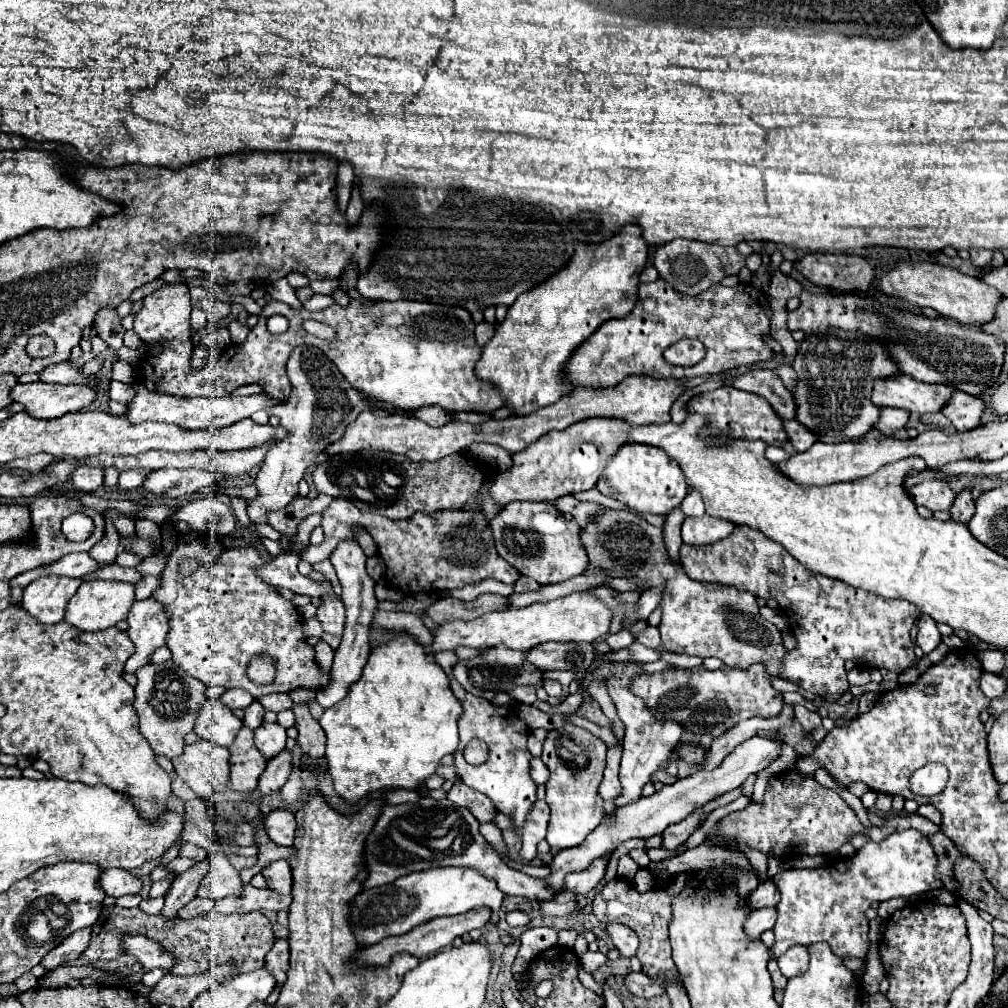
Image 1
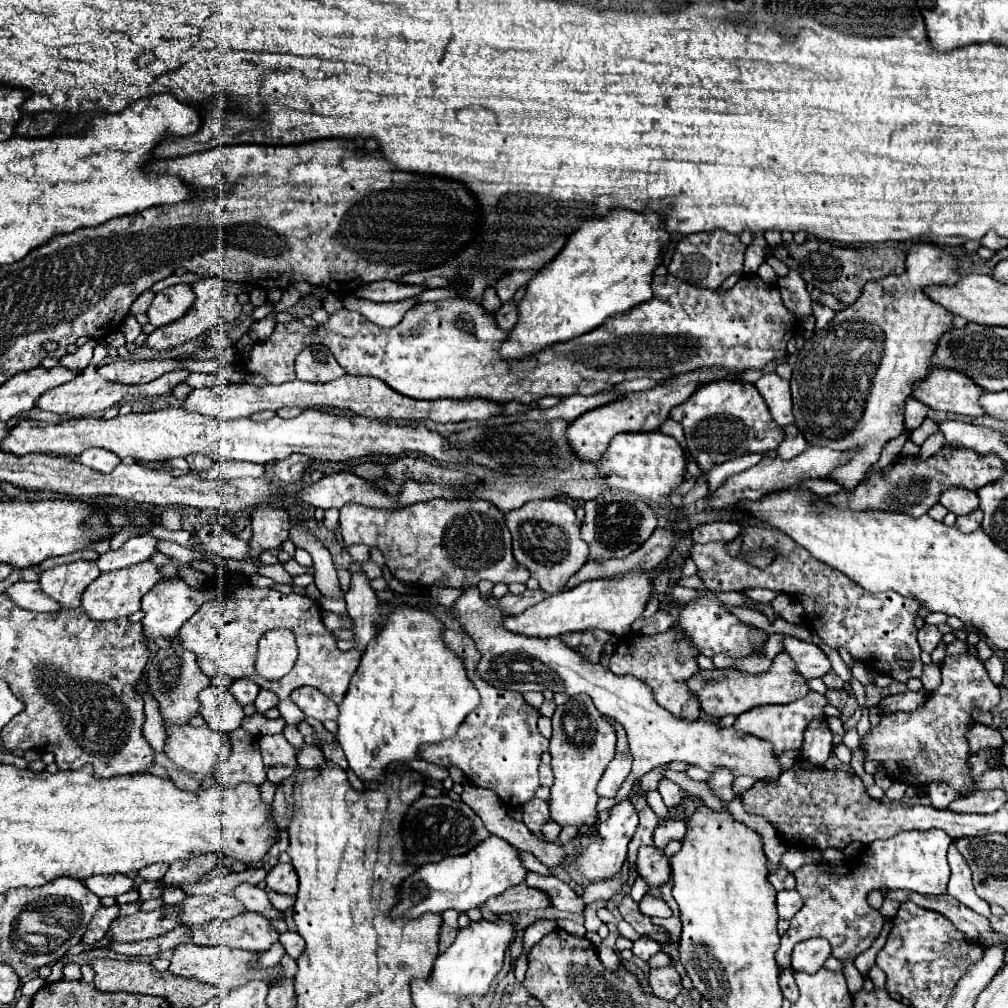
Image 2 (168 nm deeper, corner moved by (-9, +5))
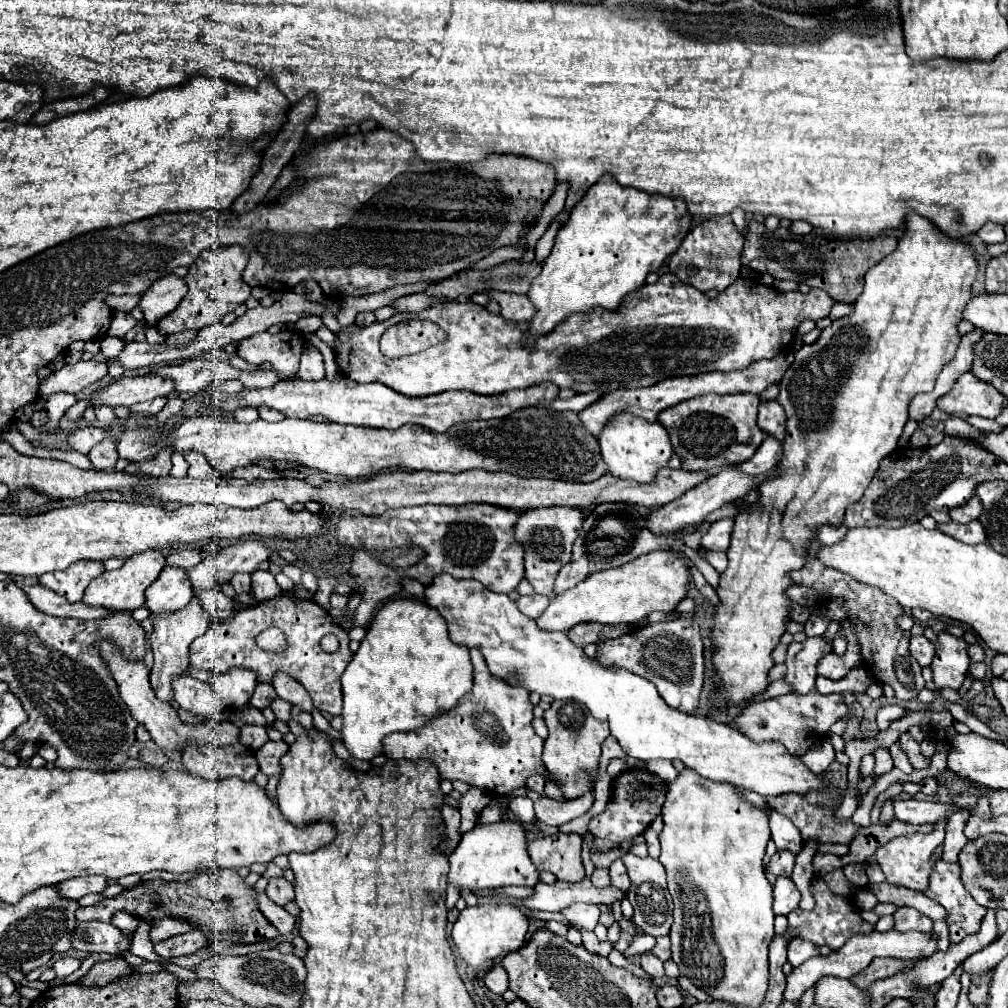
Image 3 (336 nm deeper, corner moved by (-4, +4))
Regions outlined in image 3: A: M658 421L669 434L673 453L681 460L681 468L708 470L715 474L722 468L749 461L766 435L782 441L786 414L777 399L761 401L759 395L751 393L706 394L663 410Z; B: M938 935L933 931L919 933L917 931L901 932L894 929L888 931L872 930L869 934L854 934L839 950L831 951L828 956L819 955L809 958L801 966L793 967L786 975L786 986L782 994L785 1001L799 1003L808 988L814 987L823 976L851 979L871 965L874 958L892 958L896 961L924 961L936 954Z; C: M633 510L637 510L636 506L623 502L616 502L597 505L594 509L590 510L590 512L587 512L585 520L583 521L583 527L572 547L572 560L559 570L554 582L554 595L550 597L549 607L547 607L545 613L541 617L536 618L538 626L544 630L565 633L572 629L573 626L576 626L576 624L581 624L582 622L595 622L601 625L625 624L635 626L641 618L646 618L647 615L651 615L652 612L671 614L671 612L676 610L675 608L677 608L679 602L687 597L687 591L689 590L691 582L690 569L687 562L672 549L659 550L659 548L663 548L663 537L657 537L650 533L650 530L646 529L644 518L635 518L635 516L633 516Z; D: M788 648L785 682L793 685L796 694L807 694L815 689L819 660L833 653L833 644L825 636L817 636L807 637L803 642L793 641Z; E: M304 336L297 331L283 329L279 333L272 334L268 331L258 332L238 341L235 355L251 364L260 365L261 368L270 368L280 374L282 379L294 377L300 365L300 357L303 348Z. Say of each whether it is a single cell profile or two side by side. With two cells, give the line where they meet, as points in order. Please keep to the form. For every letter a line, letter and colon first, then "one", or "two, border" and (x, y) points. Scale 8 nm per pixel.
A: two, border (762, 401), (757, 407), (757, 424), (766, 434)
B: one
C: two, border (658, 550), (642, 553), (623, 565), (595, 571), (562, 593), (554, 595)
D: one
E: one

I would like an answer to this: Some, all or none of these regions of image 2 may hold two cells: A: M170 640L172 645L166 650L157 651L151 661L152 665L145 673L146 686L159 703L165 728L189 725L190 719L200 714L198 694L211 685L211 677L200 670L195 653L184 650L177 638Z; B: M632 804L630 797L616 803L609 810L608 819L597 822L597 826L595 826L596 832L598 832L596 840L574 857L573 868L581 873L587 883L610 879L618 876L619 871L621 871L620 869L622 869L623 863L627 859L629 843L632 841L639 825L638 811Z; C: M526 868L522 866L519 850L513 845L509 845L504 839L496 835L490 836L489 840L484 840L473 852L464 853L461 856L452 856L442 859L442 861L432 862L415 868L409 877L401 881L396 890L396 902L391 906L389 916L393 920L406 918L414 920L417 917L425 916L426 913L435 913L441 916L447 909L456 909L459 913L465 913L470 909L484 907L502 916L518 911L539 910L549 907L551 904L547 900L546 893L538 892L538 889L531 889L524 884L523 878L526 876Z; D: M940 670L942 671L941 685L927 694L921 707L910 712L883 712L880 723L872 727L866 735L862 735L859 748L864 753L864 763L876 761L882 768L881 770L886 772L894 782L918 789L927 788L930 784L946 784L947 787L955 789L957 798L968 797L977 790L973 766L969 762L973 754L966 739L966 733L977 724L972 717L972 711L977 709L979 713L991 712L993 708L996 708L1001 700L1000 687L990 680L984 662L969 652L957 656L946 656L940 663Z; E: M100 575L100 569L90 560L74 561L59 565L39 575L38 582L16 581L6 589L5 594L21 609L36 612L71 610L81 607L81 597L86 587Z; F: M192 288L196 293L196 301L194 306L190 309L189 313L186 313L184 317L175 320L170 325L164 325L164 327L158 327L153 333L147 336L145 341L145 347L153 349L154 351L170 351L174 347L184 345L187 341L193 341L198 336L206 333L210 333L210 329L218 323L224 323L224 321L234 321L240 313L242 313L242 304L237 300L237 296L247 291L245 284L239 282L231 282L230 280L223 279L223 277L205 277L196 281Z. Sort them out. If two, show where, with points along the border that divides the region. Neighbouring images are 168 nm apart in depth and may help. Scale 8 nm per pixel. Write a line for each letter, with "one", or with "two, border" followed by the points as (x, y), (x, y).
A: one
B: one
C: two, border (523, 882), (514, 884), (500, 894), (486, 899), (480, 905)
D: one
E: two, border (38, 582), (39, 588), (47, 596), (50, 596), (60, 608)
F: one

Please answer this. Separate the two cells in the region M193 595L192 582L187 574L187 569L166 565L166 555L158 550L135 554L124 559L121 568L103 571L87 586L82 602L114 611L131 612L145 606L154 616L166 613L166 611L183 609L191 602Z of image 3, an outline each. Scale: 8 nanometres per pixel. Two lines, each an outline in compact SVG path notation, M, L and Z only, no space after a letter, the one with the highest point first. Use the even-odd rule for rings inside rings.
M145 551L124 559L121 568L112 571L103 571L94 578L85 589L82 599L84 604L102 606L114 611L133 611L141 608L146 602L146 590L159 577L161 570L166 566L166 555L158 551Z
M166 565L161 570L159 577L146 590L144 604L152 616L183 609L193 598L192 582L187 574L187 569Z

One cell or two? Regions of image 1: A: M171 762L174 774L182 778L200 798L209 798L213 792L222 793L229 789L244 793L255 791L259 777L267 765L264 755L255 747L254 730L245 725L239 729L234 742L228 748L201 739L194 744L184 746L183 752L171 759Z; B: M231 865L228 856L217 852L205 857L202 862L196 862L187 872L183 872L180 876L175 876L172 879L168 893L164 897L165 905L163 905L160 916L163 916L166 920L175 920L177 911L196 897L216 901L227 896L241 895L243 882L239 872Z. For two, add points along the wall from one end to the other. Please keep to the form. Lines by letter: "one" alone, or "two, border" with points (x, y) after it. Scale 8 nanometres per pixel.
A: two, border (228, 748), (229, 769), (228, 789)
B: two, border (209, 857), (209, 869), (196, 889), (196, 896)

